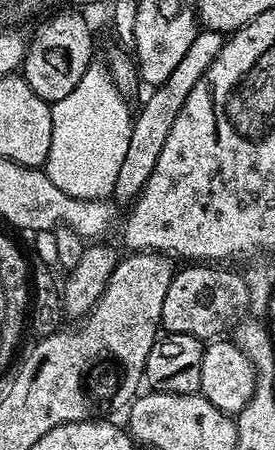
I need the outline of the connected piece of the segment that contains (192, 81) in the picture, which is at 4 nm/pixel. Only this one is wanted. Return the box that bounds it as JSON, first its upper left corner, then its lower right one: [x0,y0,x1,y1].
[112,29,224,205]

